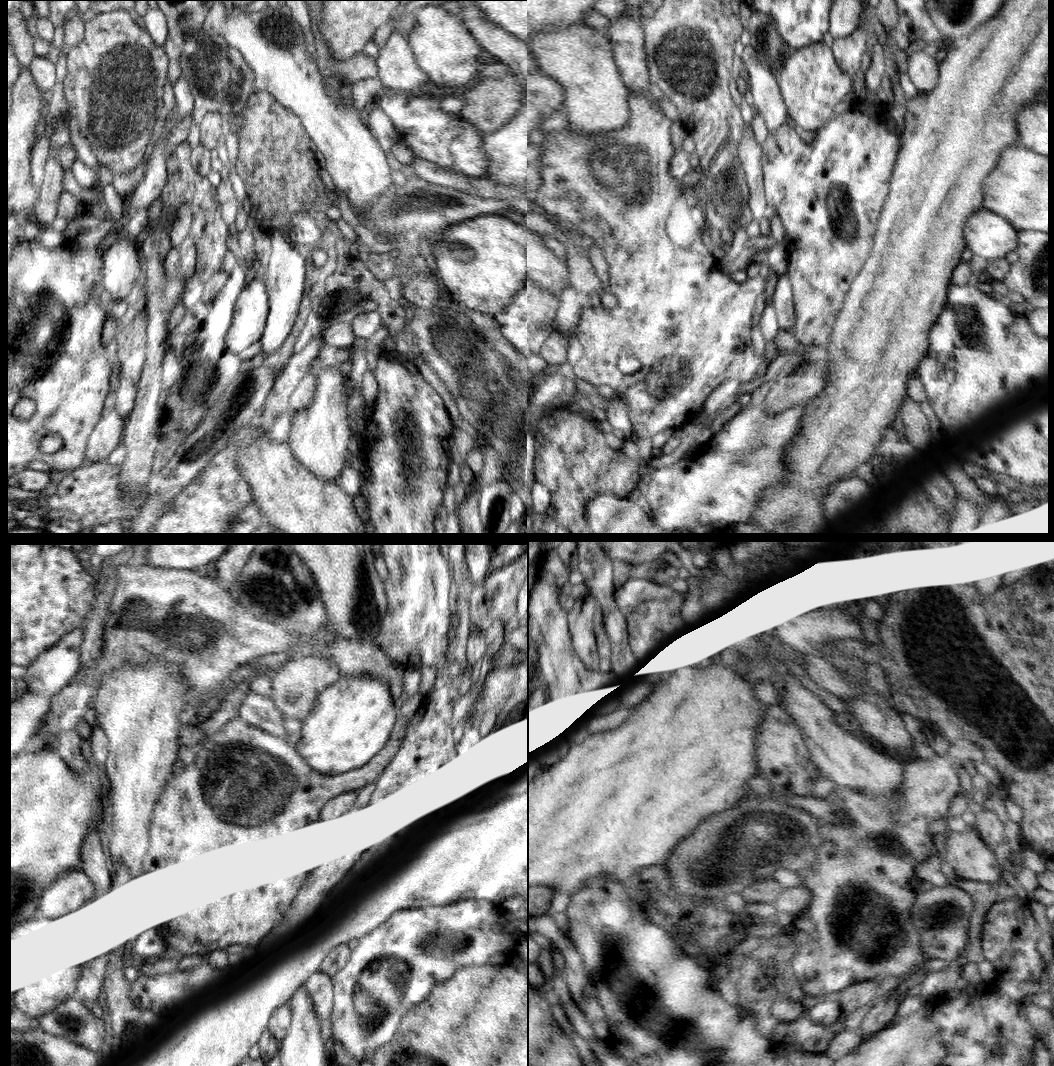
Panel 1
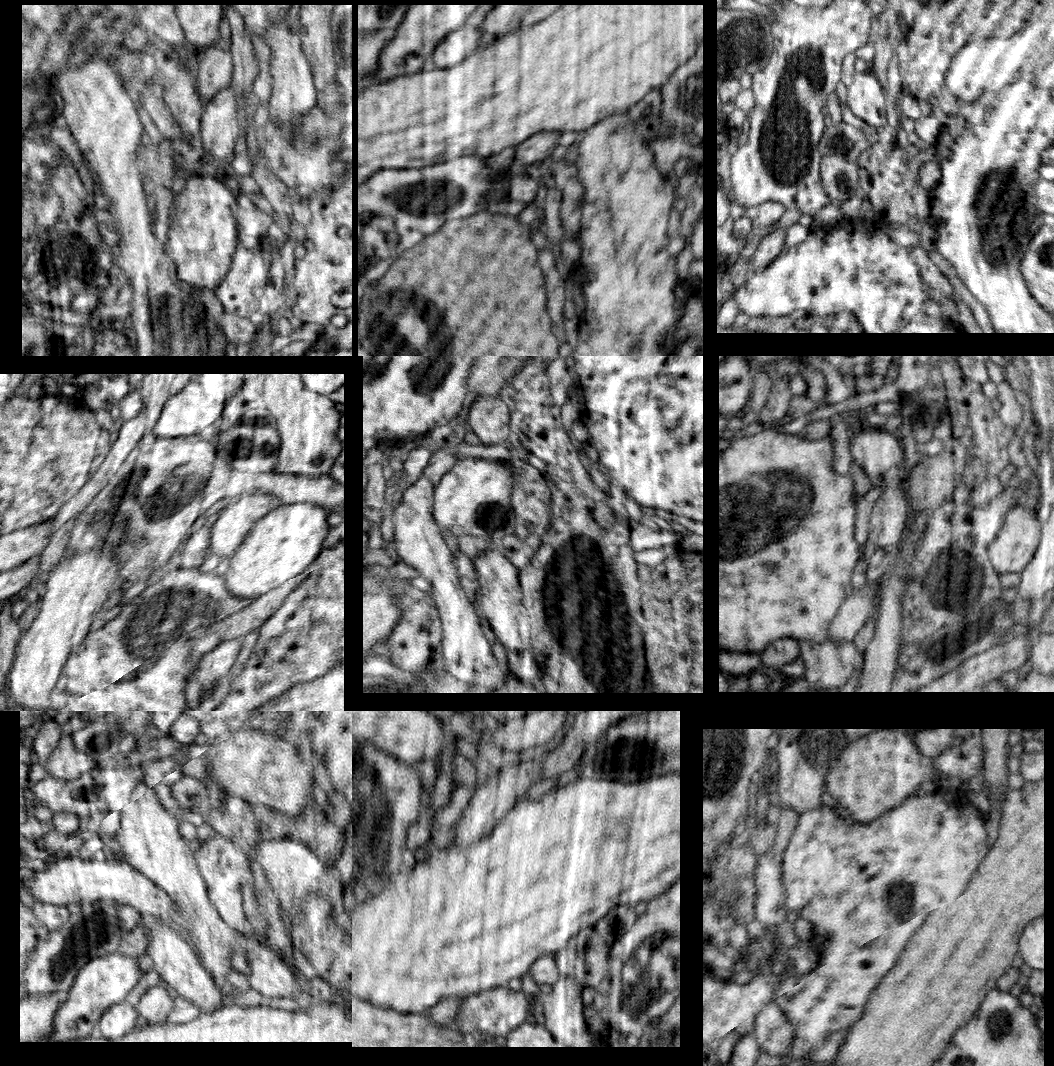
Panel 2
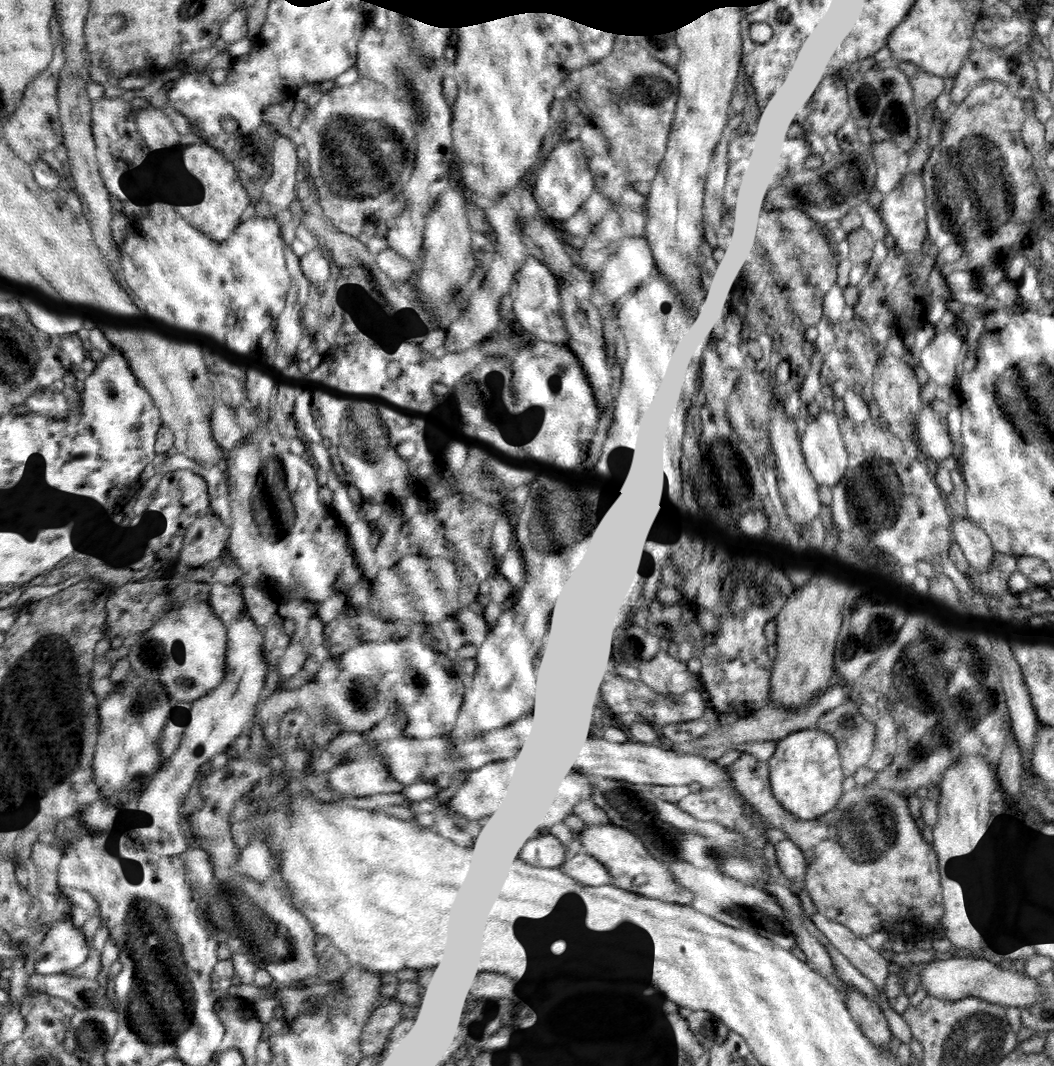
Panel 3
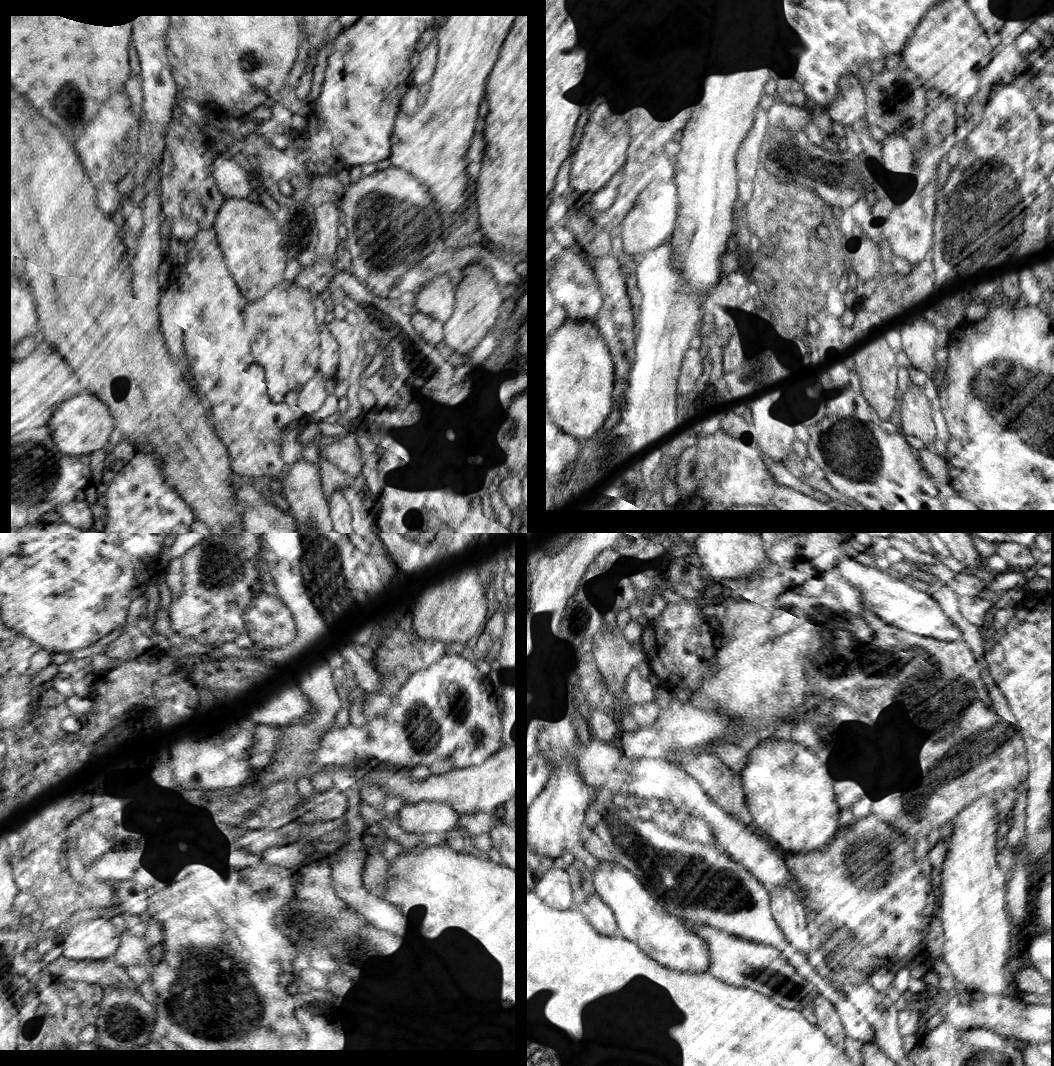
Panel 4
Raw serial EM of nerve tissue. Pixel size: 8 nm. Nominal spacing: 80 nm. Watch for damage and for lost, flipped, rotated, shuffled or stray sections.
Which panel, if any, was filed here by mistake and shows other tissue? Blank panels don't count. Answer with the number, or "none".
none

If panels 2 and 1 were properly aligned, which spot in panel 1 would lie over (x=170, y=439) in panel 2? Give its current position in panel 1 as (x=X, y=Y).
(x=158, y=572)

